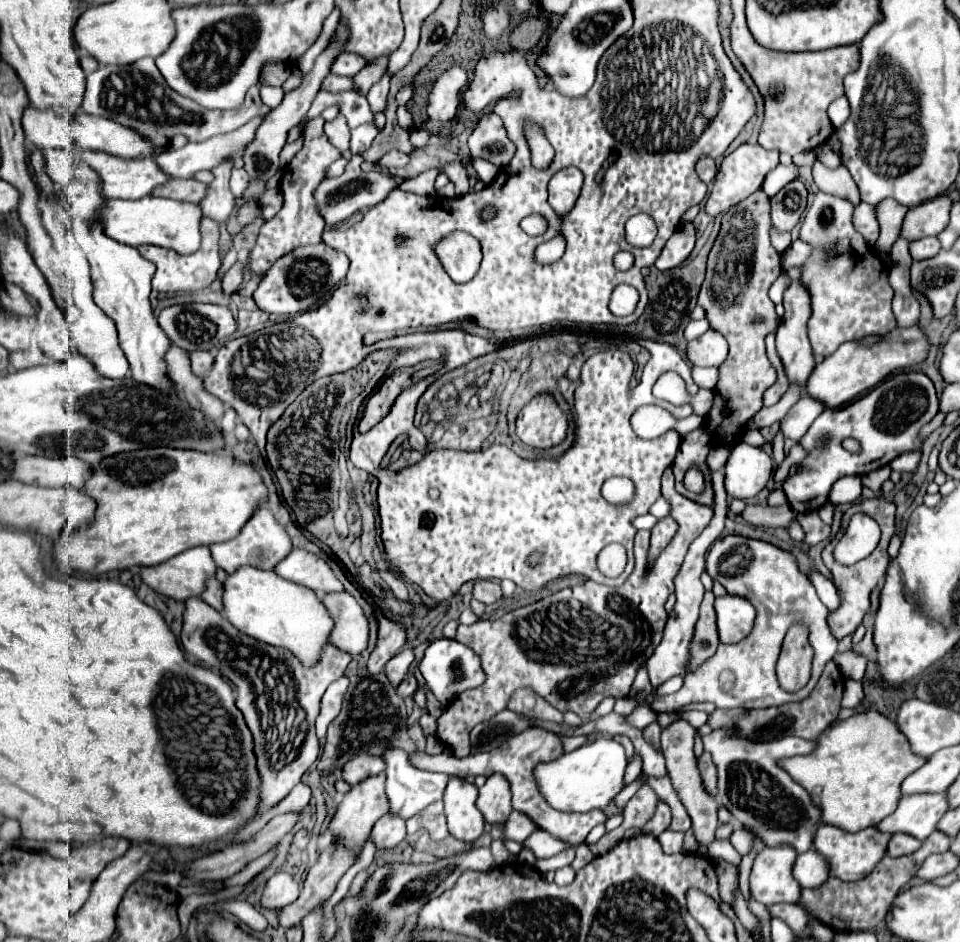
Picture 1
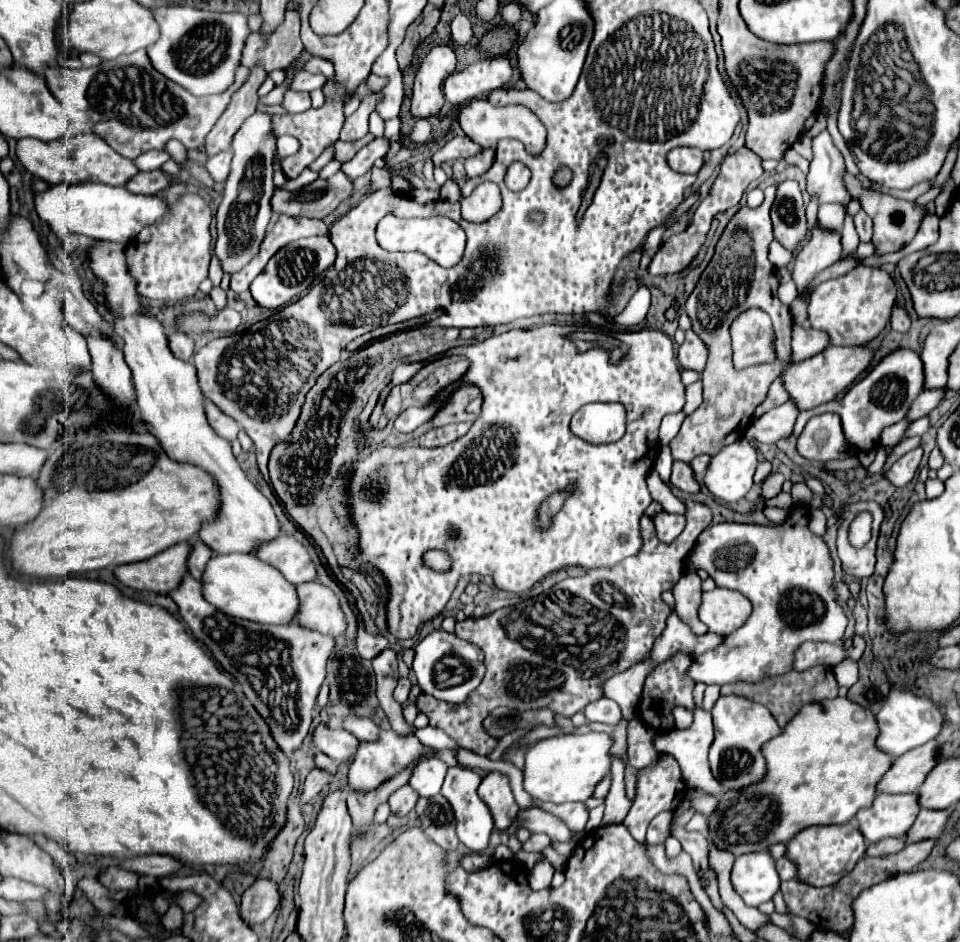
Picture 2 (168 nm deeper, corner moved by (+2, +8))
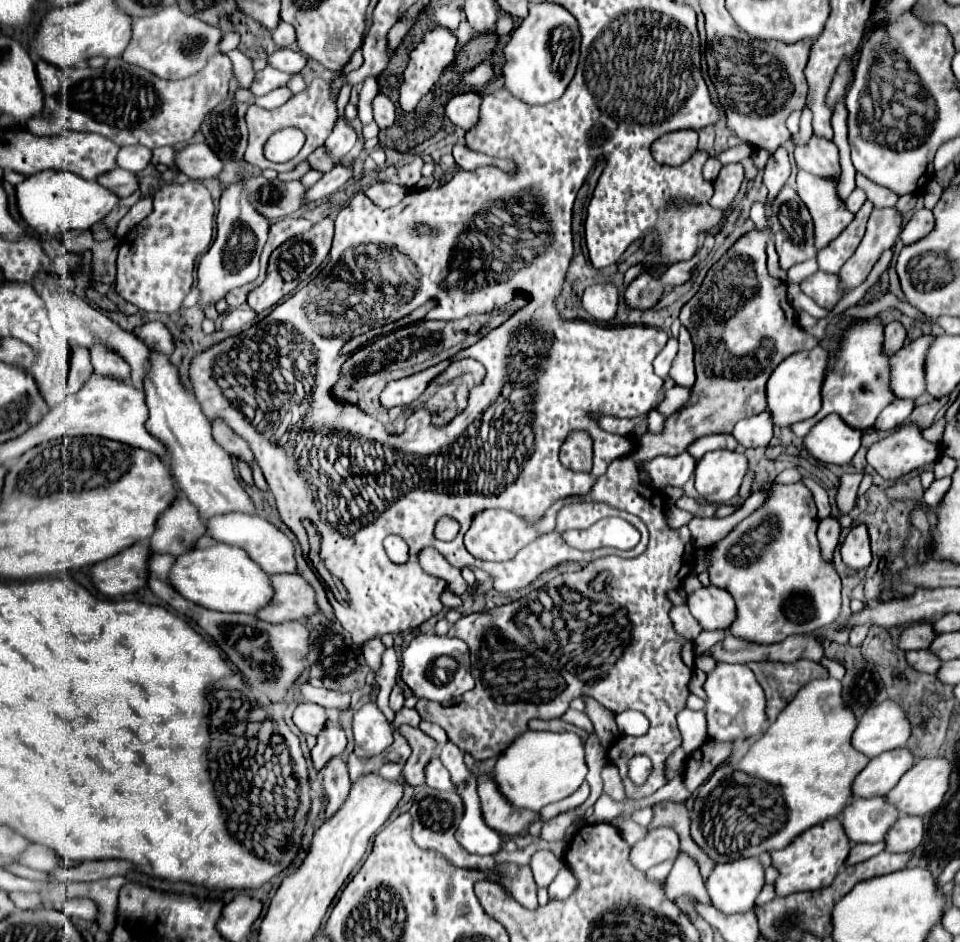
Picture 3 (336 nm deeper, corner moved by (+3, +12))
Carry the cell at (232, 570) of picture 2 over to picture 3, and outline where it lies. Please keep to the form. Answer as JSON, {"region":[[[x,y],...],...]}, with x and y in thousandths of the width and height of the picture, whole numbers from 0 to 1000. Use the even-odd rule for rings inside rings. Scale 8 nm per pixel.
{"region":[[[226,577],[211,584],[203,582],[186,590],[178,605],[178,618],[184,622],[184,628],[199,639],[228,650],[268,652],[284,637],[286,631],[282,611],[268,601],[268,597],[264,597],[255,584],[239,577]]]}

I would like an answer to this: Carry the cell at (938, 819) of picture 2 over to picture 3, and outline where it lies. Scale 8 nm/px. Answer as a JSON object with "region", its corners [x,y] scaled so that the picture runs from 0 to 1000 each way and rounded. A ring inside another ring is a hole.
{"region":[[[941,864],[936,873],[932,873],[930,881],[926,881],[922,894],[924,894],[924,904],[943,904],[951,902],[959,896],[964,885],[961,868],[959,866],[949,866]]]}

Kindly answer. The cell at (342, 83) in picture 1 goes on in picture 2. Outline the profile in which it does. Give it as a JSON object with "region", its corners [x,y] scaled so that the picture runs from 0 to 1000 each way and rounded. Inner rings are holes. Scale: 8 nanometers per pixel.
{"region":[[[310,74],[306,81],[304,81],[304,87],[300,91],[300,96],[310,96],[310,98],[323,98],[323,96],[329,96],[329,93],[335,93],[340,89],[340,81],[335,79],[323,79],[323,76],[317,76],[317,74]]]}

